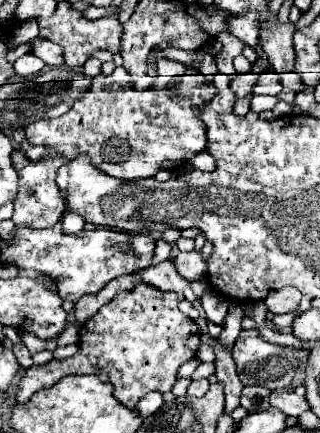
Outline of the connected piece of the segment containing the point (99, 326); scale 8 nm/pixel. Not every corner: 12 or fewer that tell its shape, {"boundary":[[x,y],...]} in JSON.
{"boundary":[[146,284],[80,326],[78,352],[34,364],[16,402],[106,372],[134,408],[168,392],[200,330]]}

